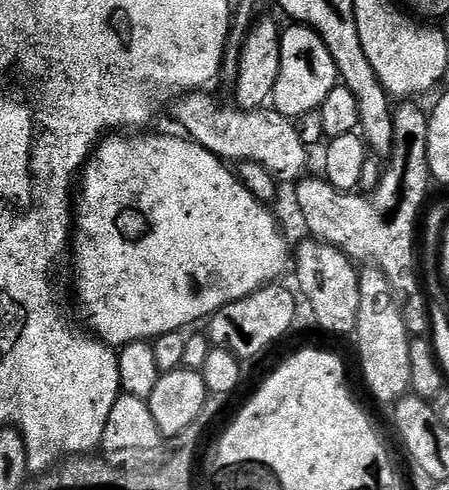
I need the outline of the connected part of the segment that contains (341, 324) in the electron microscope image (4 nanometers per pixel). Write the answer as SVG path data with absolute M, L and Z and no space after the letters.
M305 240L306 242L302 242L299 246L296 246L296 253L292 258L292 266L293 269L298 269L298 286L297 289L300 291L302 289L301 297L304 299L306 297L306 302L310 305L310 310L314 313L314 318L318 321L318 326L322 330L327 330L330 334L350 334L353 335L355 331L358 329L358 313L360 312L360 280L358 279L358 275L360 273L359 267L355 265L355 263L351 262L350 257L347 256L344 252L340 252L334 246L329 246L326 242L320 242L317 240Z

